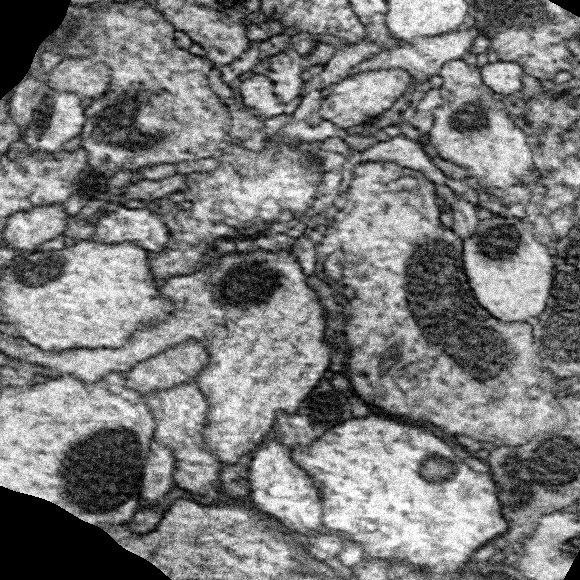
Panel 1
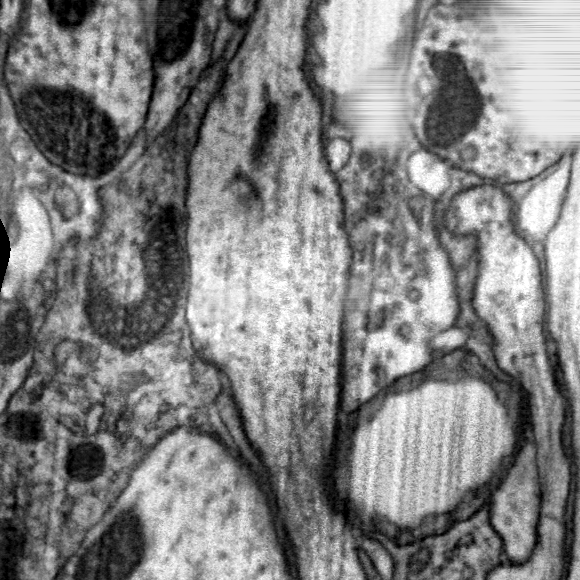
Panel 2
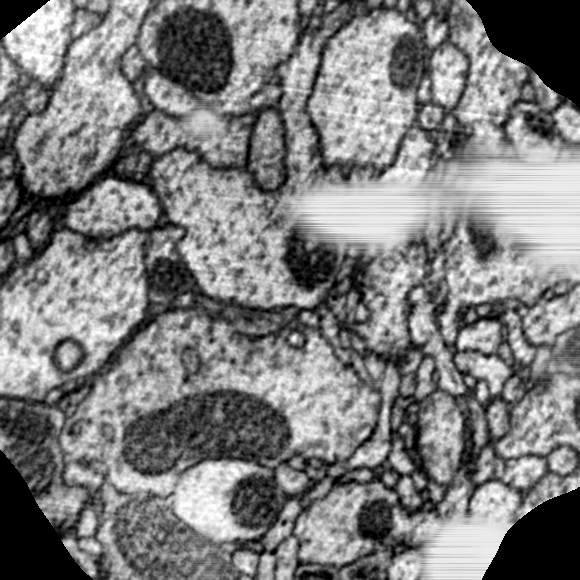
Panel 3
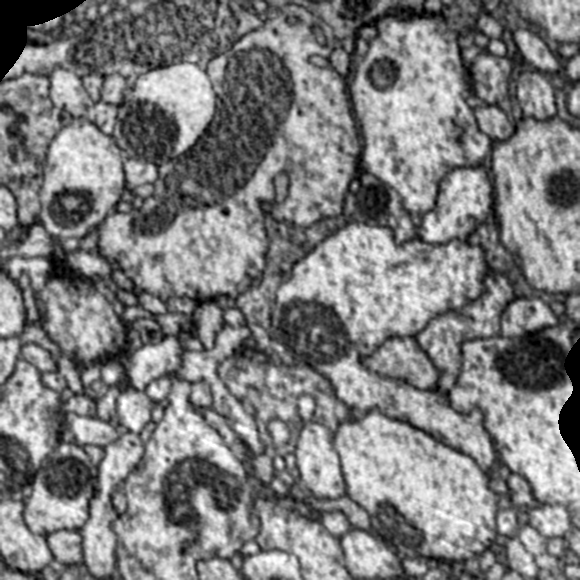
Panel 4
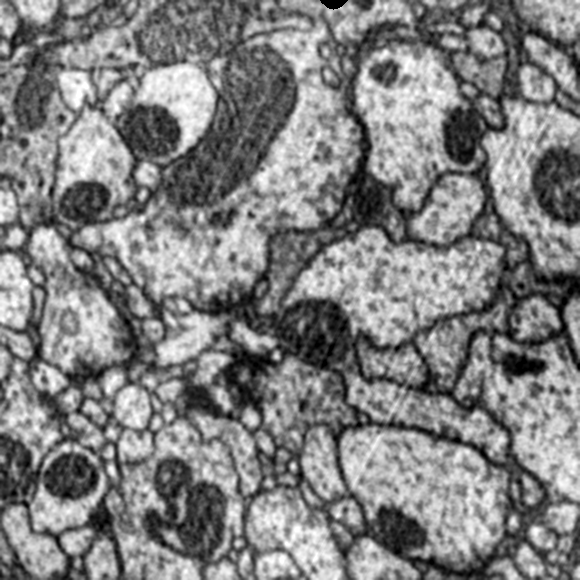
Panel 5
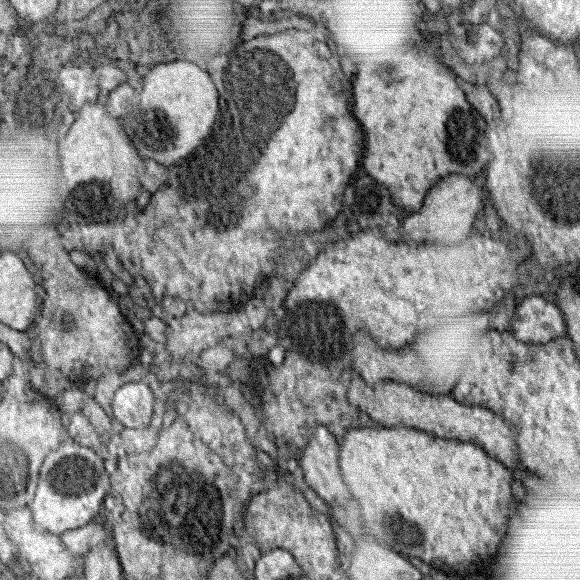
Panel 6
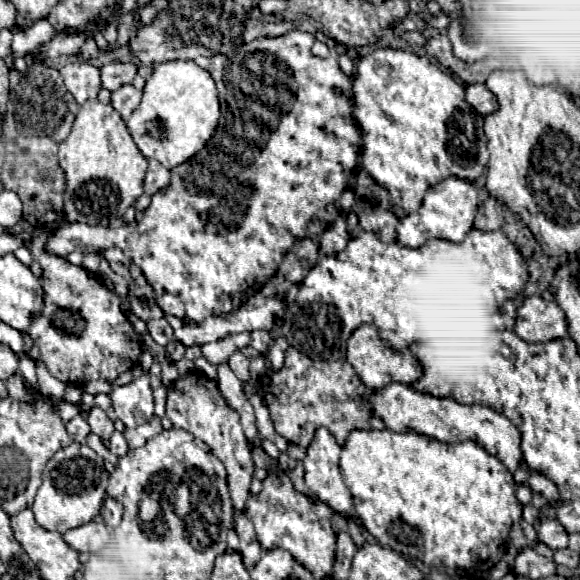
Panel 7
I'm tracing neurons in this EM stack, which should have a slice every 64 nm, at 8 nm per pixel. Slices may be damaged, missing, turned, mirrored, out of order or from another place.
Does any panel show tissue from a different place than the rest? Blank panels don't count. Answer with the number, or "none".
2

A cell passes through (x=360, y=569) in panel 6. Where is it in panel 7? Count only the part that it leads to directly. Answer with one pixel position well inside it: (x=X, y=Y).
(x=375, y=568)

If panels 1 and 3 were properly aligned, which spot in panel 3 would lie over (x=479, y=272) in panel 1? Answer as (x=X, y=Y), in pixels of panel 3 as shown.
(x=233, y=472)

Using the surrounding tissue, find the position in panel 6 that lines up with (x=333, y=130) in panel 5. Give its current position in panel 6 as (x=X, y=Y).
(x=333, y=130)

